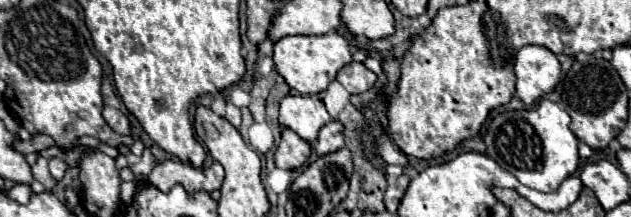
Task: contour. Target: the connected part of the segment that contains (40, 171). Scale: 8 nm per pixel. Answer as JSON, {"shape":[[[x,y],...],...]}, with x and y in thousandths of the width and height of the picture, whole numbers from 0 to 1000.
{"shape":[[[67,747],[63,774],[54,765],[51,802],[54,802],[54,829],[60,829],[73,876],[82,876],[82,866],[89,857],[89,829],[79,811],[79,793],[76,793],[76,774],[73,774],[73,747]]]}

